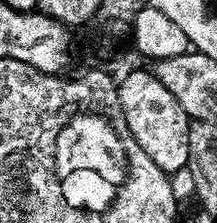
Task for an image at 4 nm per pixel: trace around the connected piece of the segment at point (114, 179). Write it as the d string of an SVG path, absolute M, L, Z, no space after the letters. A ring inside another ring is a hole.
M77 113L65 123L64 128L58 133L56 138L56 154L54 156L54 166L56 176L63 191L71 190L72 182L84 175L92 177L95 173L101 182L117 188L122 186L124 174L121 164L124 162L124 151L119 143L119 136L116 135L109 120L103 114L84 115ZM114 151L116 151L116 163L114 163Z

